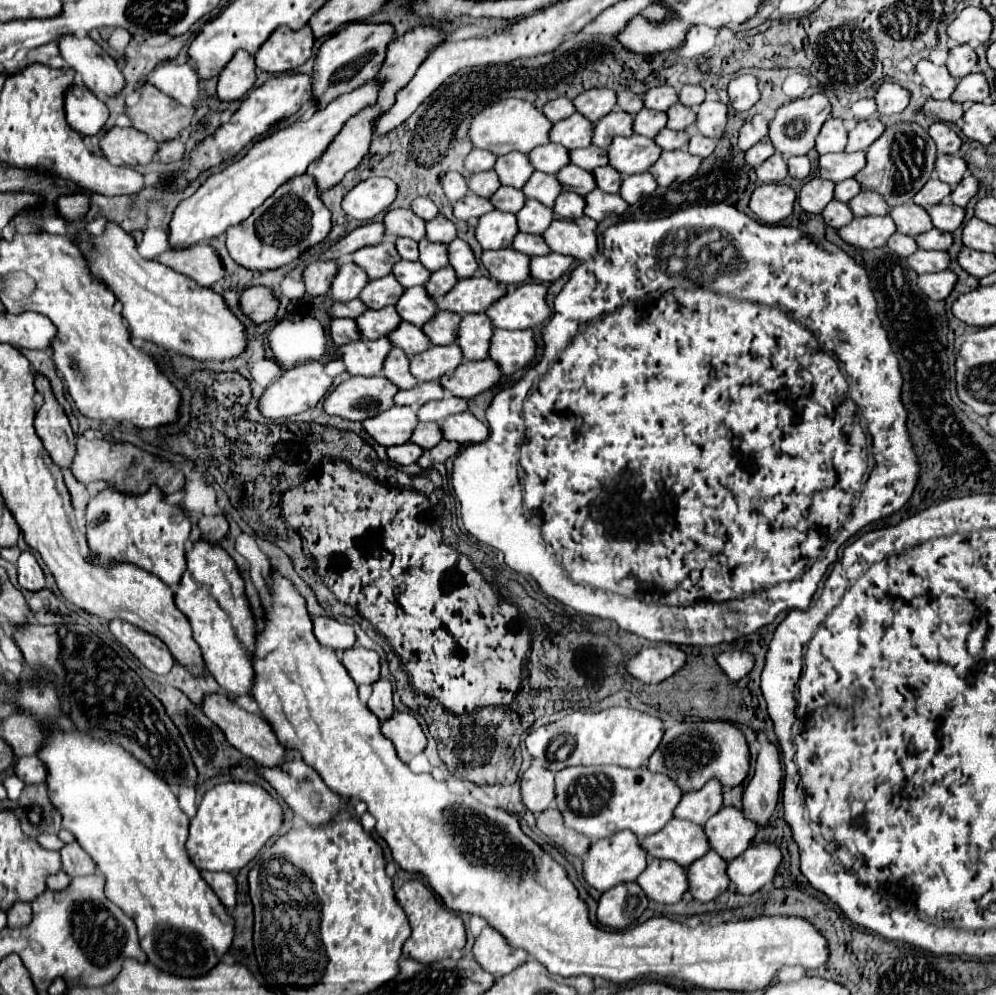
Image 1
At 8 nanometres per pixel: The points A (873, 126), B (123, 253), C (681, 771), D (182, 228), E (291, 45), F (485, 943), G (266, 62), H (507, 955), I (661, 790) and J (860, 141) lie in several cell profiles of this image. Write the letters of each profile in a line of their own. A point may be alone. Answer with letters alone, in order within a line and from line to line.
A J
B
C
D
E G
F H
I

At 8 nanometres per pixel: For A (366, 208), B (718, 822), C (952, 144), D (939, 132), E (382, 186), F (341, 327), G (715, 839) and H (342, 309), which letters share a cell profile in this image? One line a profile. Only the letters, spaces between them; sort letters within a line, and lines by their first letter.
A E
B G
C D
F
H

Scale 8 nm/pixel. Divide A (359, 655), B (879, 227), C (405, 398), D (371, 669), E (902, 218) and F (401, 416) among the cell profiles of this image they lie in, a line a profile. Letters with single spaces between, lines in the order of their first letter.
A D
B
C
E
F

